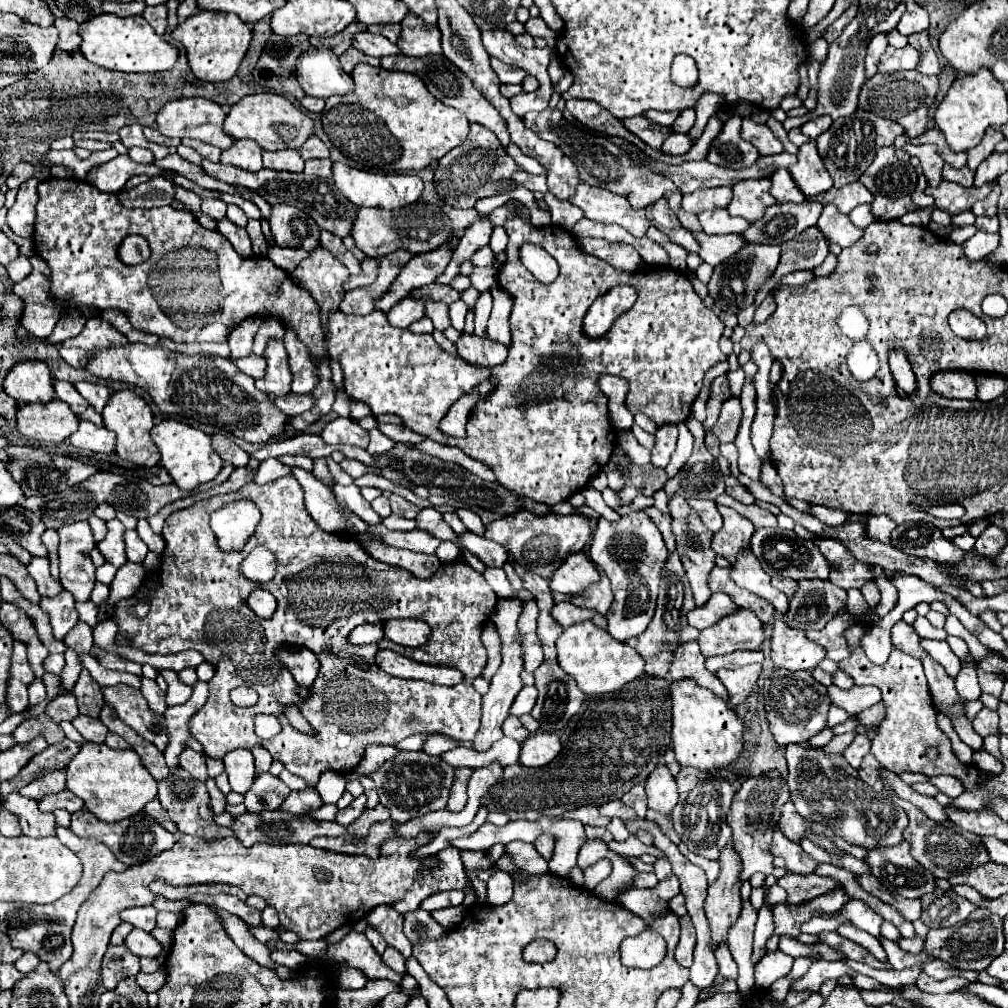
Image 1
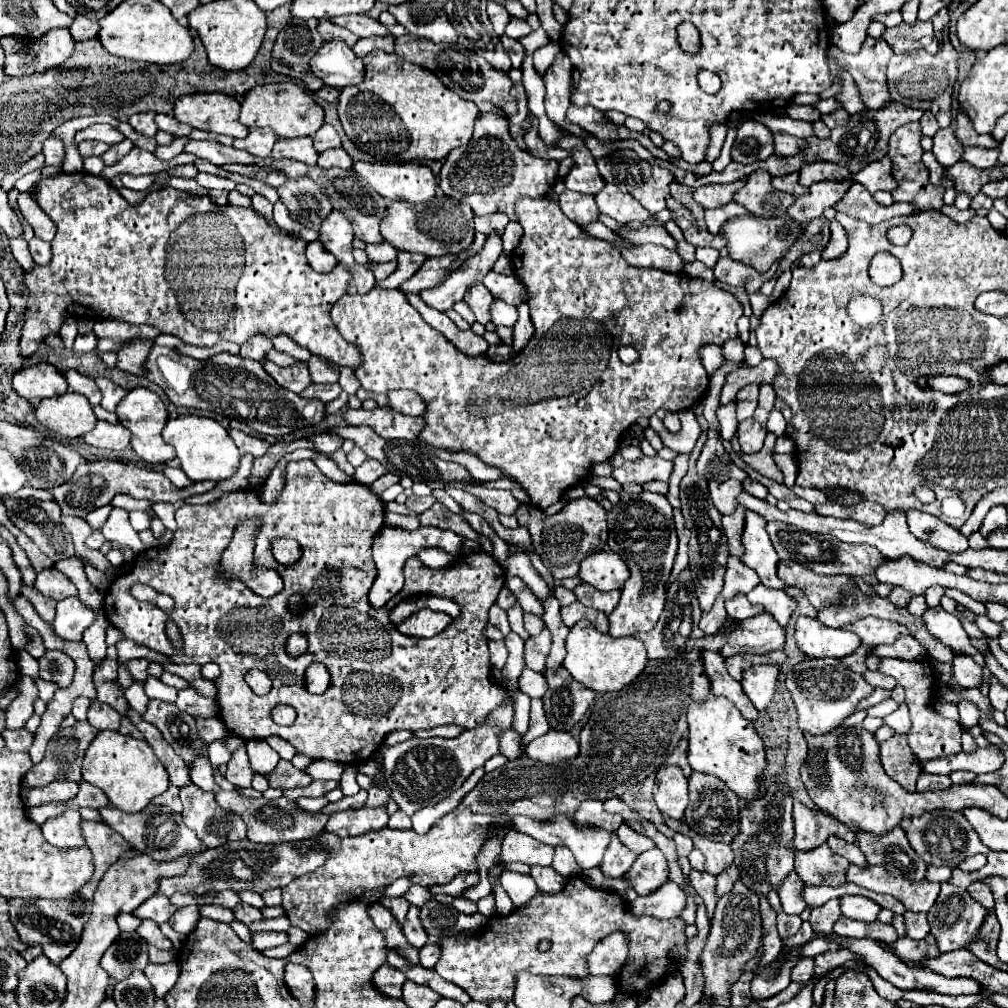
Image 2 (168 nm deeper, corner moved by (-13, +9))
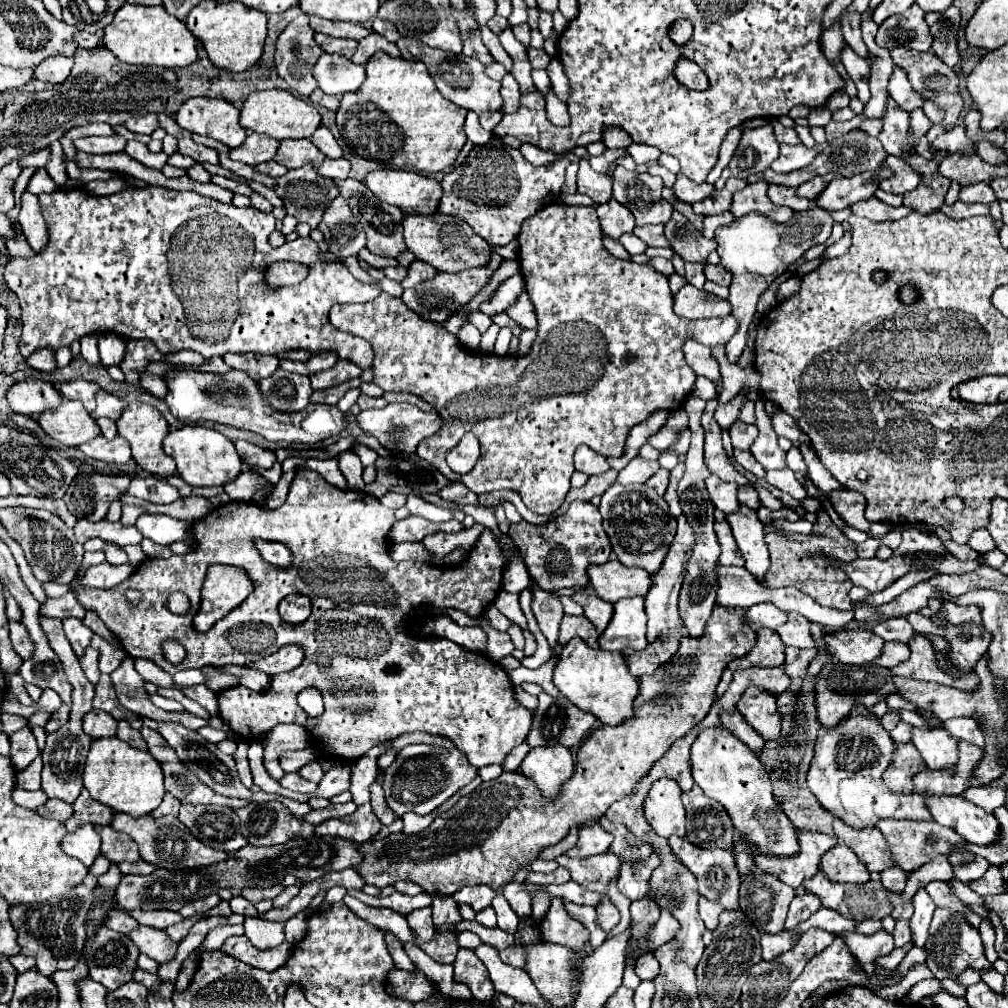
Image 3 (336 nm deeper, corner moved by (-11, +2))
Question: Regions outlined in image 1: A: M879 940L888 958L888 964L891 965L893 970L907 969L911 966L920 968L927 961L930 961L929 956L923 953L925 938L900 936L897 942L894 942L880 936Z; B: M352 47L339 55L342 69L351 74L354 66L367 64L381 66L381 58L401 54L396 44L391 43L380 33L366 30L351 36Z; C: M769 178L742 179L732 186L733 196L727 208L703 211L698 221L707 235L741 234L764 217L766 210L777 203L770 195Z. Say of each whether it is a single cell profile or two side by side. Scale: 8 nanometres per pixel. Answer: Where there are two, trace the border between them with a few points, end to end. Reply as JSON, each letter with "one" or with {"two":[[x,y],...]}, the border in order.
{"A":{"two":[[897,942],[906,952],[922,953]]},"B":{"two":[[352,47],[354,46],[359,50],[380,58]]},"C":{"two":[[727,208],[732,215],[742,216],[750,224]]}}

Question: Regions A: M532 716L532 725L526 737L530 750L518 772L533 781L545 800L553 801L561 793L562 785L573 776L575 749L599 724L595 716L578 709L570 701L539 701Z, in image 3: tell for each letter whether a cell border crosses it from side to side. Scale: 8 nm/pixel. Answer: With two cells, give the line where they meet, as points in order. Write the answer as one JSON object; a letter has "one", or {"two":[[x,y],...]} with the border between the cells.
{"A":{"two":[[530,749],[536,746],[561,744],[573,751]]}}

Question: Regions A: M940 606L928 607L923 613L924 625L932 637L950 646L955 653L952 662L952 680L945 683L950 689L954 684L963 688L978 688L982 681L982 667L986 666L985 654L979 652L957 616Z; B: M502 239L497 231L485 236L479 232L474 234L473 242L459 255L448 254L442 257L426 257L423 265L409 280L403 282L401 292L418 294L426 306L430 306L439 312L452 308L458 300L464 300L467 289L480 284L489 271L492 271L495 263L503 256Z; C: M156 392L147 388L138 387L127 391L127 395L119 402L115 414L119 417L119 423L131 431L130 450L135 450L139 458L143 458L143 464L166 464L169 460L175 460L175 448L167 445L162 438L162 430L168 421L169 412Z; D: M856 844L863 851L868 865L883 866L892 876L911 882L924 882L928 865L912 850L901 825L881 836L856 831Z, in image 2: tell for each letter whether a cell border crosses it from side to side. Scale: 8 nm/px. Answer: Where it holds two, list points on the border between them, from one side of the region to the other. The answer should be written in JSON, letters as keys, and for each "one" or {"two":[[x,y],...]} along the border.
{"A":{"two":[[955,653],[967,654],[981,667]]},"B":{"two":[[486,236],[481,247],[443,281],[430,288],[422,289],[417,293]]},"C":"one","D":"one"}

